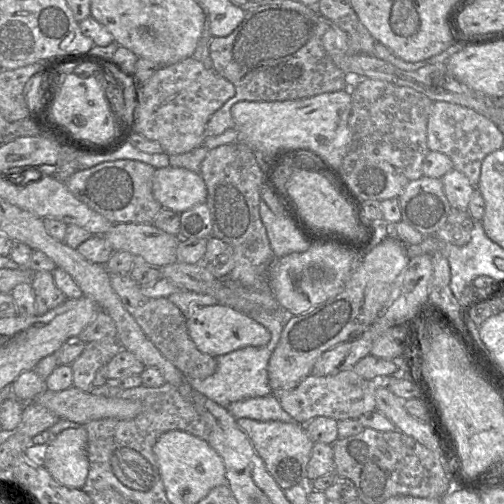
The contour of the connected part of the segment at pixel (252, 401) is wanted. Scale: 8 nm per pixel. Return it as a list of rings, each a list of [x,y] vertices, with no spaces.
[[[273,393],[262,397],[247,398],[233,402],[228,405],[227,409],[235,419],[250,418],[261,422],[272,420],[286,423],[295,422],[295,420],[284,411],[277,396]]]

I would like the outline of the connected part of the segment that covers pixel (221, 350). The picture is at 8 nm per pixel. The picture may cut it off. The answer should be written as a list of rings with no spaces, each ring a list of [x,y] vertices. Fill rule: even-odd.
[[[220,303],[195,310],[187,319],[187,329],[197,349],[213,357],[247,346],[265,346],[271,338],[270,332],[249,314]]]

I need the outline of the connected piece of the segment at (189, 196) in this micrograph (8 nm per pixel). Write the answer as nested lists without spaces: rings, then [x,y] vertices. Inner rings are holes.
[[[180,167],[156,169],[152,193],[164,209],[182,213],[206,201],[207,189],[198,173]]]

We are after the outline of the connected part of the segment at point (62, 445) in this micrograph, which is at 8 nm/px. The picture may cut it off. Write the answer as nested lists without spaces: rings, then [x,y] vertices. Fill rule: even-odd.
[[[85,427],[69,428],[53,437],[44,467],[60,484],[82,489],[89,470]]]

